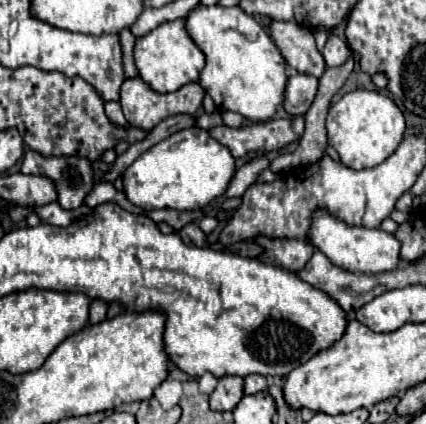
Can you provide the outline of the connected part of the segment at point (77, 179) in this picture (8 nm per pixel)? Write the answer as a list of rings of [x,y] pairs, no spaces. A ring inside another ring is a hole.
[[[28,150],[22,158],[20,172],[50,178],[58,186],[58,202],[62,202],[66,210],[80,208],[86,192],[94,188],[92,164],[84,158],[44,158]]]

